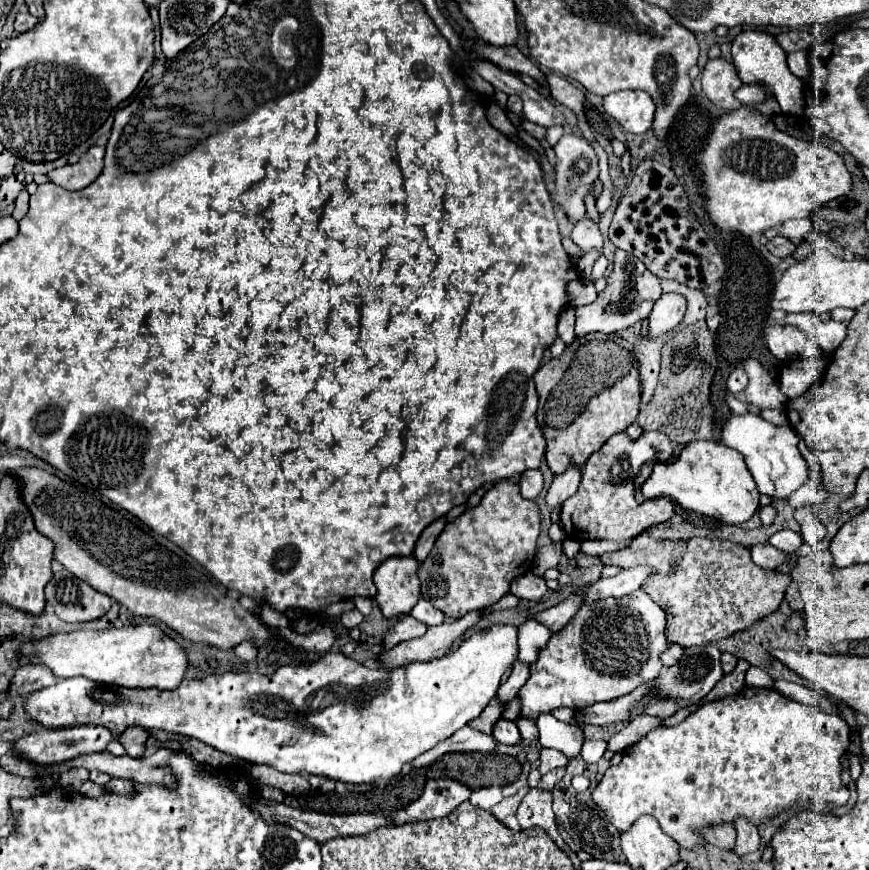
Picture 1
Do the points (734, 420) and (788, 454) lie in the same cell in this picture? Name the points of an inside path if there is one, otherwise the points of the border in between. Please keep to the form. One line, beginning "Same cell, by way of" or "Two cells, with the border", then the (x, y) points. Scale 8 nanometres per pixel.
Same cell, by way of (771, 445), (786, 449)

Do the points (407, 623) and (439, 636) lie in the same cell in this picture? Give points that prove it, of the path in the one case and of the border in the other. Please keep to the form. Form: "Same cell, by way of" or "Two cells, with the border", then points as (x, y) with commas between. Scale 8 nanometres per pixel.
Two cells, with the border (382, 649), (394, 649), (397, 645), (400, 645), (405, 641), (410, 641), (411, 639), (422, 637), (427, 632), (428, 626)

